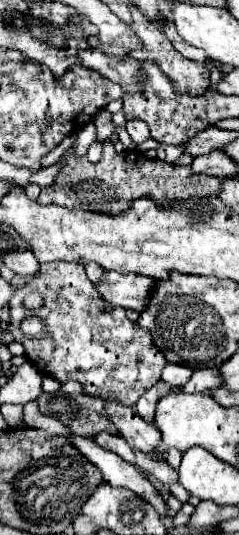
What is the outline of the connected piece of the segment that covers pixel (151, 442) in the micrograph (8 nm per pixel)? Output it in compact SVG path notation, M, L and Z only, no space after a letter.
M107 402L107 416L117 426L119 436L135 450L149 454L153 460L165 460L165 454L157 454L157 446L161 442L161 432L155 424L147 424L133 408L125 408L119 402Z

